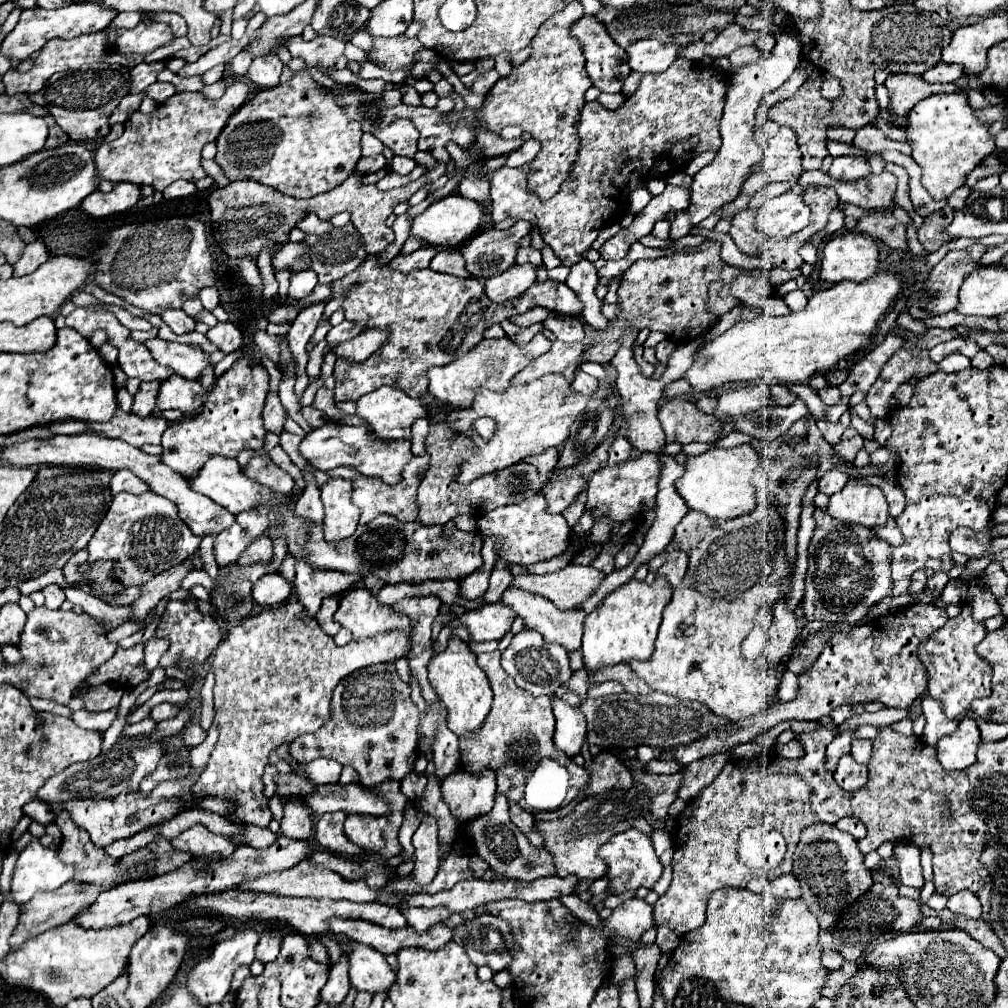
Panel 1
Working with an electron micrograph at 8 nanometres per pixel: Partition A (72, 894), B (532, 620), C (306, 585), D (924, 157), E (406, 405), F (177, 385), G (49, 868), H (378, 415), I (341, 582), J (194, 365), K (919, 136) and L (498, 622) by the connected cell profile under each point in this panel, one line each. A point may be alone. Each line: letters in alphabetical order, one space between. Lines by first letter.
A
B
C I
D K
E H
F
G
J
L

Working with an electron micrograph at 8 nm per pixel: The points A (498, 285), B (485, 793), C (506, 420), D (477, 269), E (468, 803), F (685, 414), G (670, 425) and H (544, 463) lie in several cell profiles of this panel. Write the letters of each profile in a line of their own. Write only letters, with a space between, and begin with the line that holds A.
A
B E
C
D
F G
H

